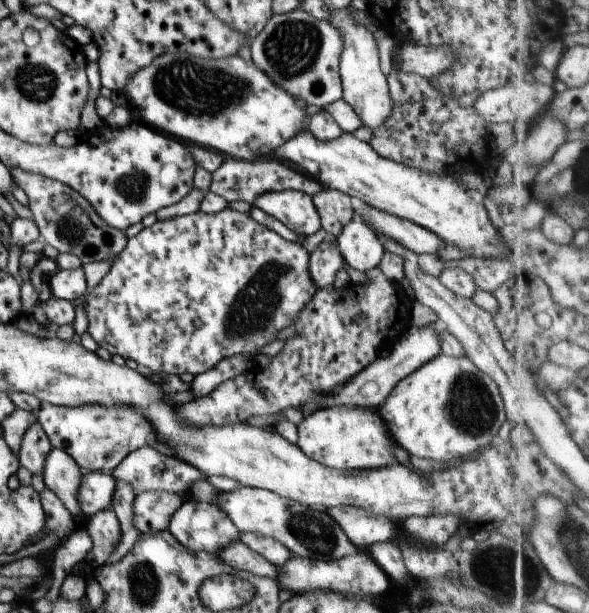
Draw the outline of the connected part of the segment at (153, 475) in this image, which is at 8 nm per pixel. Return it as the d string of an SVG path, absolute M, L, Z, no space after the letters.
M148 445L128 454L116 468L113 468L112 475L118 482L122 480L124 483L131 484L136 495L146 491L182 494L190 490L198 480L208 479L208 476L202 474L196 466L177 458L164 456L156 448Z

